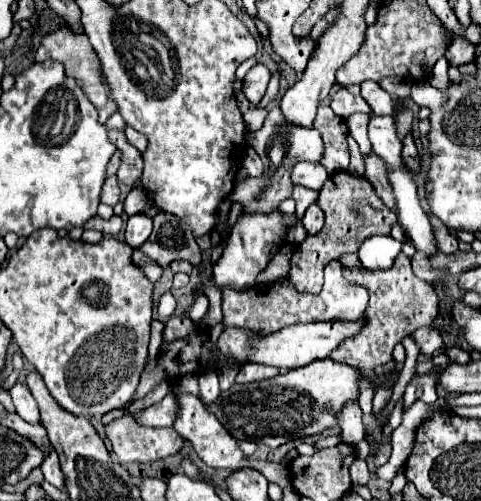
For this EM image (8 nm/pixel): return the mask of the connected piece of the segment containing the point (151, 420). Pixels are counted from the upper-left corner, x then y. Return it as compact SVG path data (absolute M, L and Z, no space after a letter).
M173 394L165 396L165 400L161 400L159 404L153 404L145 410L135 412L135 420L141 426L151 426L151 428L169 428L175 422L175 398Z

